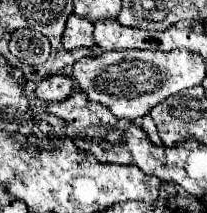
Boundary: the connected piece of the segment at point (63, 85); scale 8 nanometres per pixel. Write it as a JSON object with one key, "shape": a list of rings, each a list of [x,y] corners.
{"shape":[[[51,76],[47,80],[43,80],[37,88],[35,88],[35,96],[43,102],[57,102],[67,98],[73,92],[73,82],[67,76]]]}

